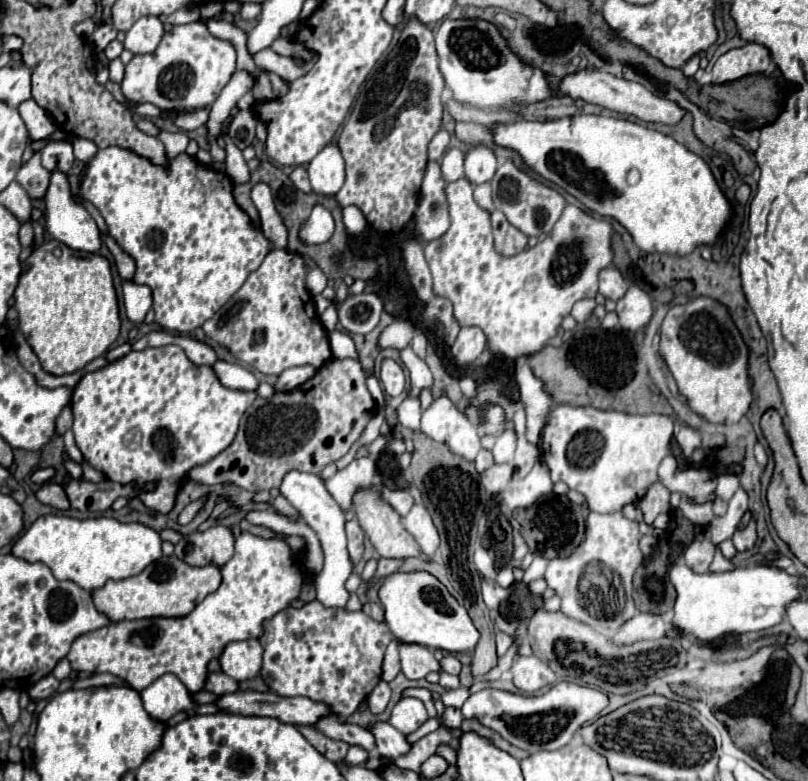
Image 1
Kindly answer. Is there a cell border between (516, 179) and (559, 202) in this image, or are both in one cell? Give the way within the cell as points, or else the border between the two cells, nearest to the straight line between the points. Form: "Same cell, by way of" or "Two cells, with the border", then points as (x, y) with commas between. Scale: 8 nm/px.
Same cell, by way of (534, 189)

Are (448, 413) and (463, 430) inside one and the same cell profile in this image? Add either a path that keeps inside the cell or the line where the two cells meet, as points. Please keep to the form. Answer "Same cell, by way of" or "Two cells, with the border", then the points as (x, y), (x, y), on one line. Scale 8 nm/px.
Same cell, by way of (464, 429)

